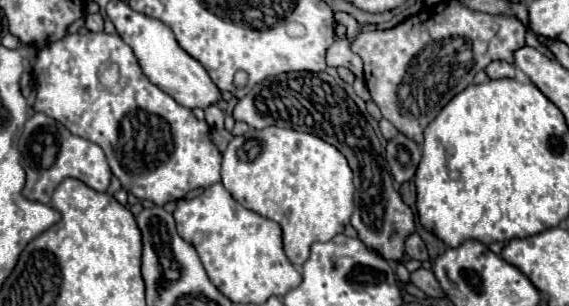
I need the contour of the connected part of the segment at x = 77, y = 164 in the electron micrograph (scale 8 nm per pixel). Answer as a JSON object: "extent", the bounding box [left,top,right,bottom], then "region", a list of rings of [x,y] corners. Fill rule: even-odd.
{"extent":[18,113,112,205],"region":[[[36,113],[26,121],[18,149],[20,149],[20,165],[26,171],[26,185],[22,189],[22,195],[30,201],[48,205],[54,189],[66,177],[80,179],[96,191],[106,191],[110,185],[112,171],[106,163],[102,149],[88,139],[72,135],[64,125],[60,125],[56,119],[44,113]]]}

